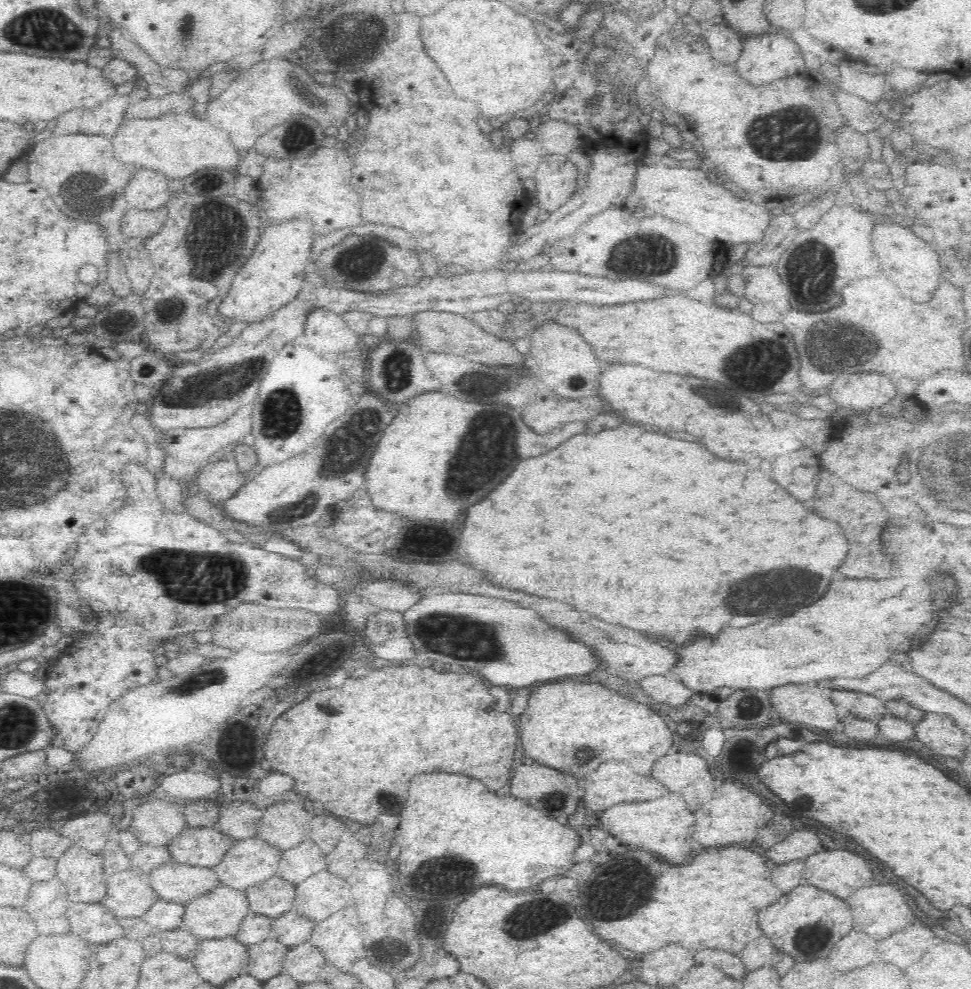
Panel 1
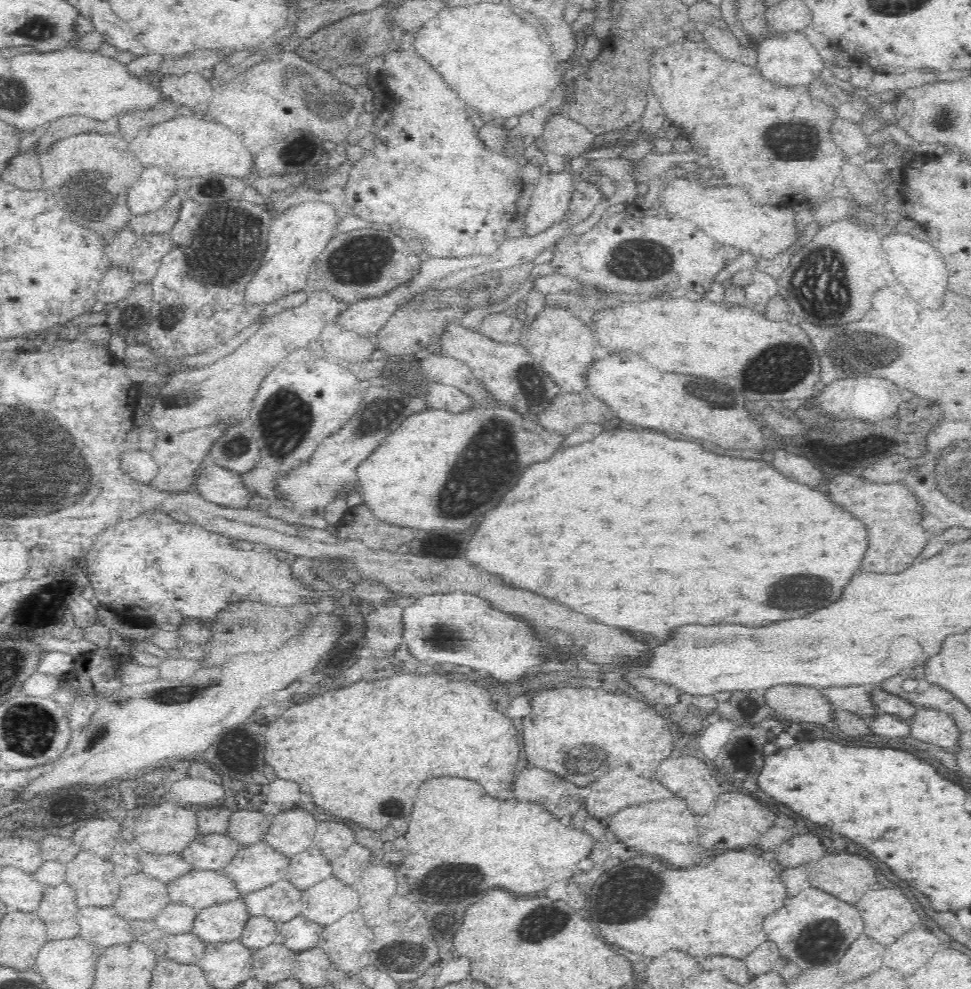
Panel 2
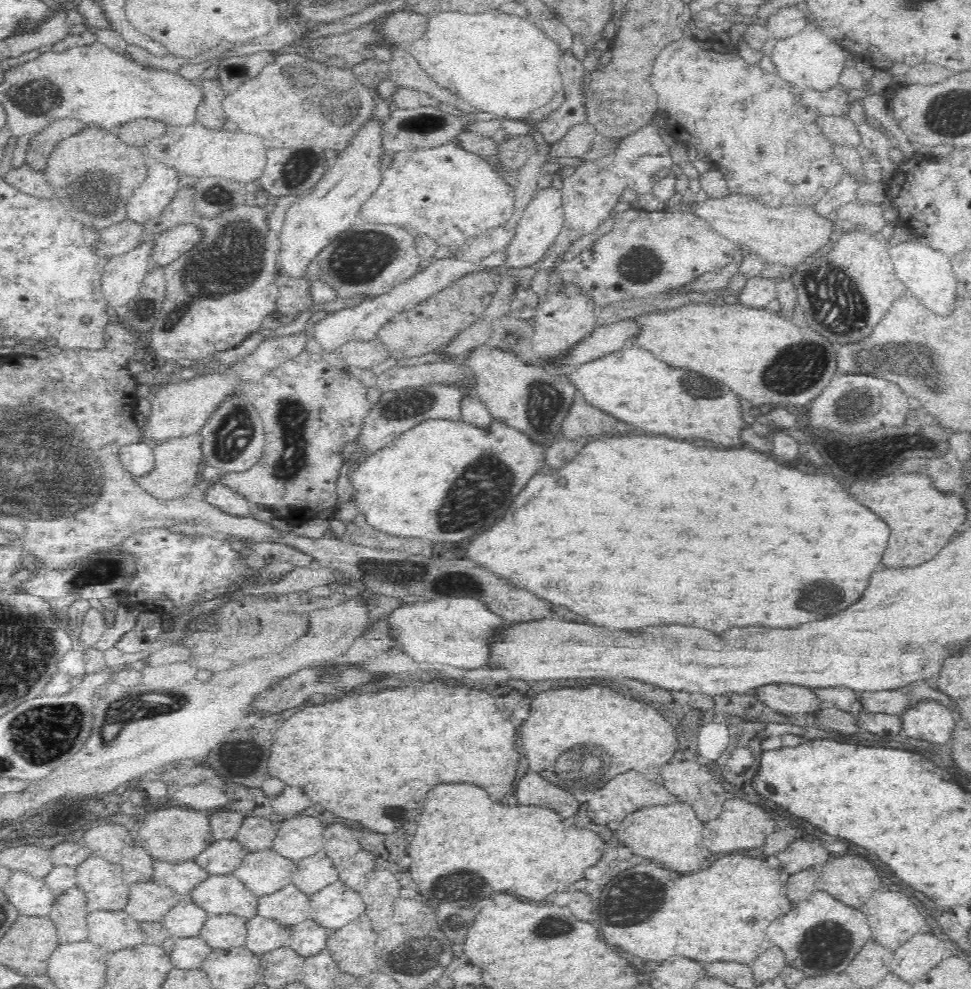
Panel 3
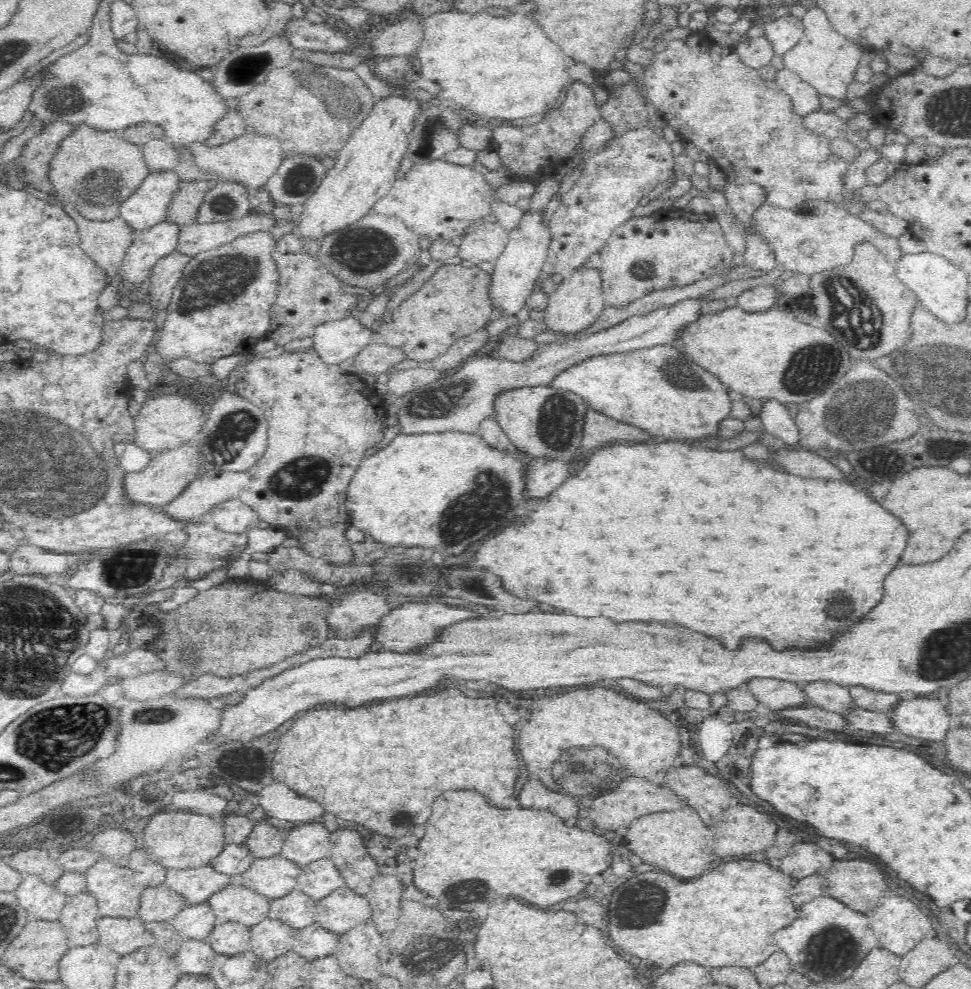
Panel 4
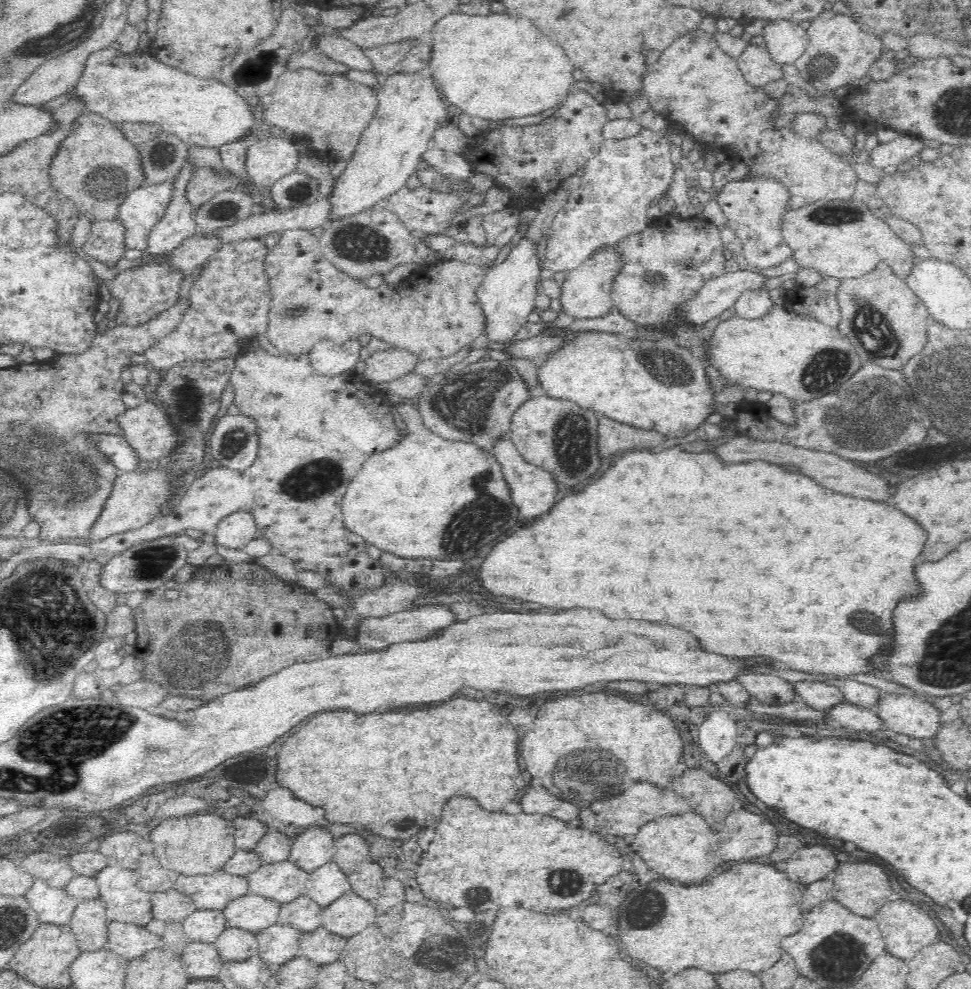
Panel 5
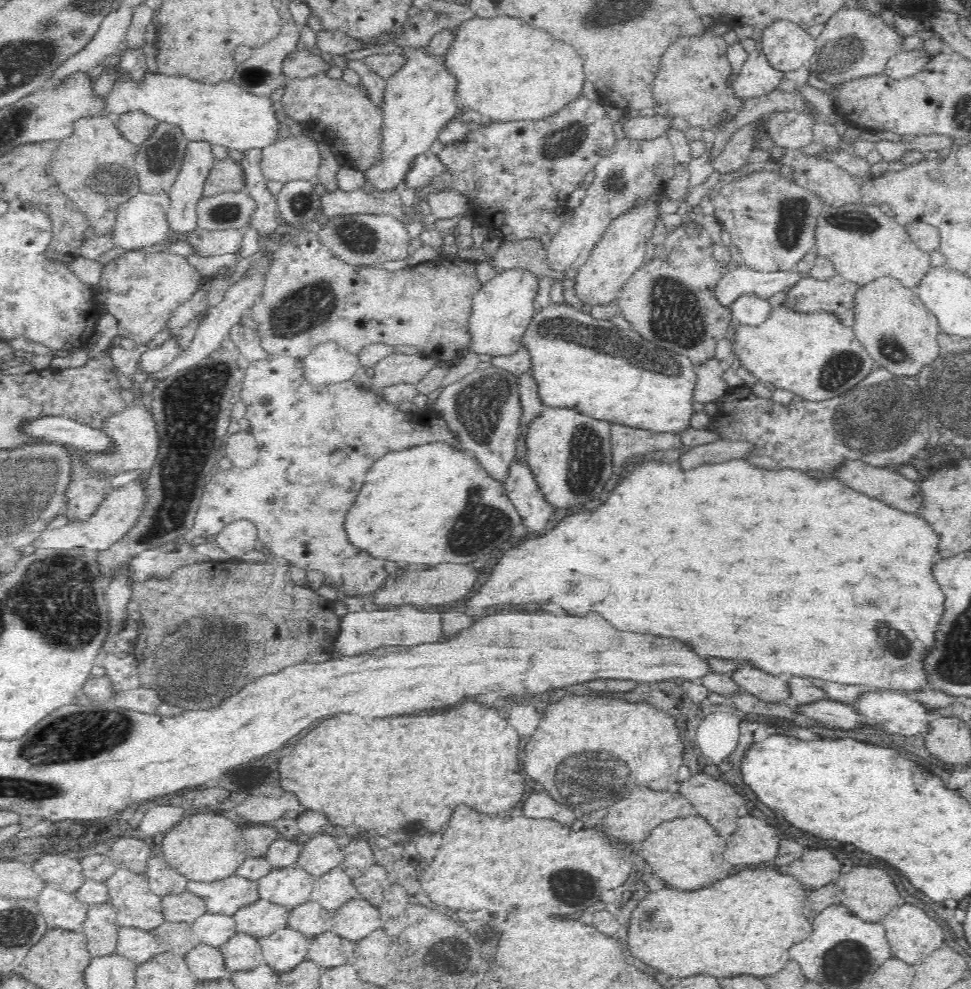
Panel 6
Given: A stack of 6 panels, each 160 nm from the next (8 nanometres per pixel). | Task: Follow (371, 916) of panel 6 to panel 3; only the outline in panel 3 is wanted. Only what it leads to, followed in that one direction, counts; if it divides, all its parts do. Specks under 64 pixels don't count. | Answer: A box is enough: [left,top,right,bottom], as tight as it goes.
[309,880,365,928]

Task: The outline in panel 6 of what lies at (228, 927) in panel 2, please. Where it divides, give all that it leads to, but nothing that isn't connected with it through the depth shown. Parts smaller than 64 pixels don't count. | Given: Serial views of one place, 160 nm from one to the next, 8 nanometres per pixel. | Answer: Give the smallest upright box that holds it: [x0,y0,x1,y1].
[219,933,264,971]

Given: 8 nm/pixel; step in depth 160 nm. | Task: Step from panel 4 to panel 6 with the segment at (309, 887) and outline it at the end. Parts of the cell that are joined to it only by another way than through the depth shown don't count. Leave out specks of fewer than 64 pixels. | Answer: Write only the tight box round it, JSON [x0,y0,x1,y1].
[311,866,358,912]

